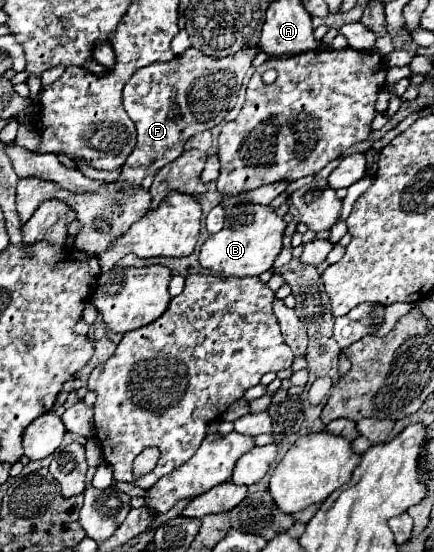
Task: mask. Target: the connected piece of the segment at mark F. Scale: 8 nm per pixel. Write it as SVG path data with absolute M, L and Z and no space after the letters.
M187 48L169 62L157 62L137 70L123 88L123 106L137 126L137 144L115 182L131 184L137 190L145 176L157 174L165 164L179 158L183 144L193 134L221 124L237 102L243 76L255 54L255 48L249 48L215 60L197 48Z

